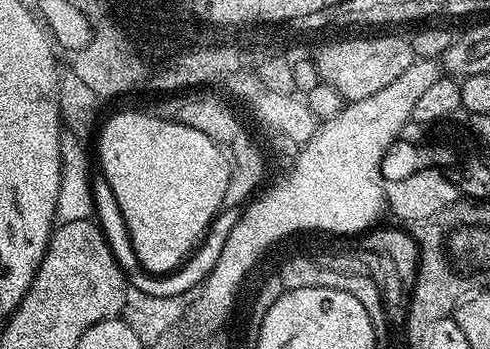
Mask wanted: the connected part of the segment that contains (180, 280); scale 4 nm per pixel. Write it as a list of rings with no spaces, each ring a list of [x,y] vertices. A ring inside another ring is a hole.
[[[222,208],[215,218],[215,223],[209,226],[205,236],[201,238],[199,244],[189,254],[187,260],[178,265],[172,273],[164,275],[146,273],[142,269],[141,264],[137,262],[133,244],[129,241],[129,234],[124,231],[118,231],[117,234],[112,234],[109,237],[109,248],[115,255],[117,262],[121,265],[121,270],[125,272],[129,282],[137,287],[139,291],[145,291],[149,295],[177,299],[180,293],[185,293],[188,289],[190,291],[196,290],[215,267],[220,252],[223,251],[224,244],[227,242],[228,233],[235,227],[238,216],[237,209]]]

